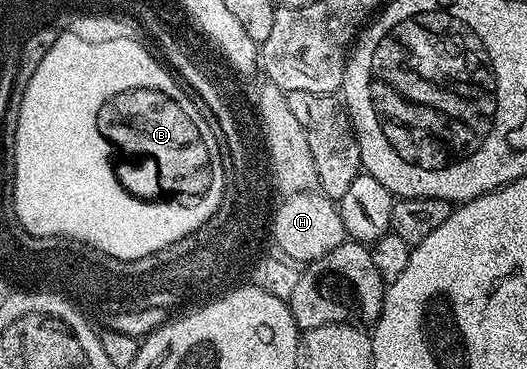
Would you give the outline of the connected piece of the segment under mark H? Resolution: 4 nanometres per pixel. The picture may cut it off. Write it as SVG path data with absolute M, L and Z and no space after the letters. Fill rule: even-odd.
M312 192L310 194L289 194L282 199L283 203L276 205L273 210L271 219L271 230L274 238L274 245L277 247L278 253L284 259L288 259L293 263L306 264L308 262L316 262L321 260L321 256L325 256L329 252L333 252L333 248L337 248L347 238L347 229L339 215L338 205L332 199L328 198L322 192Z

